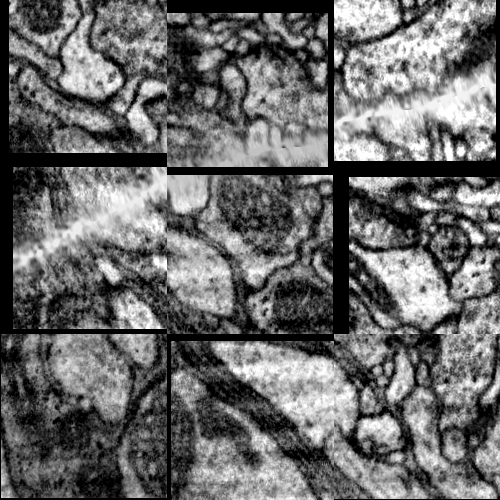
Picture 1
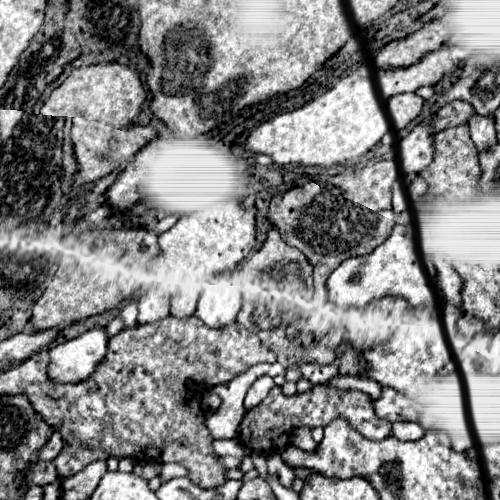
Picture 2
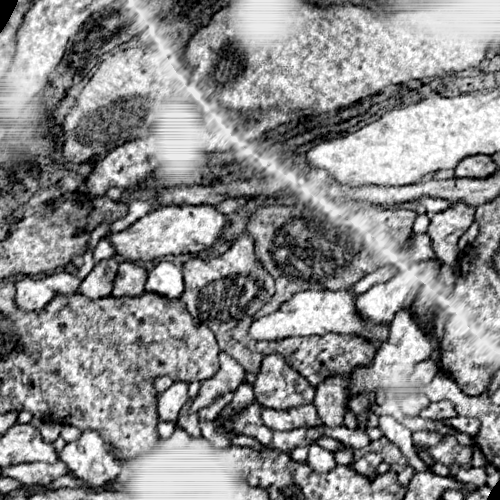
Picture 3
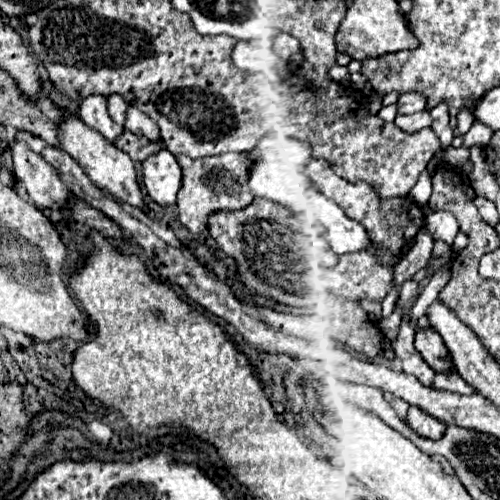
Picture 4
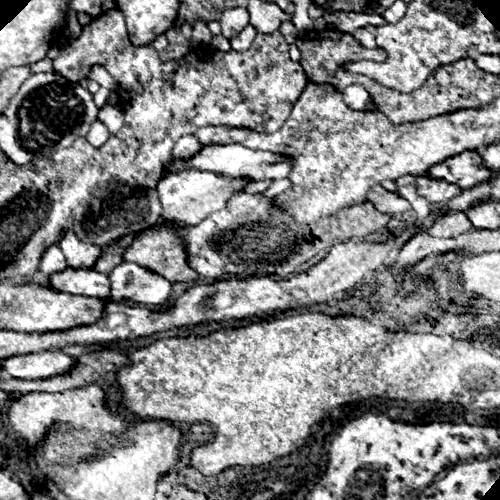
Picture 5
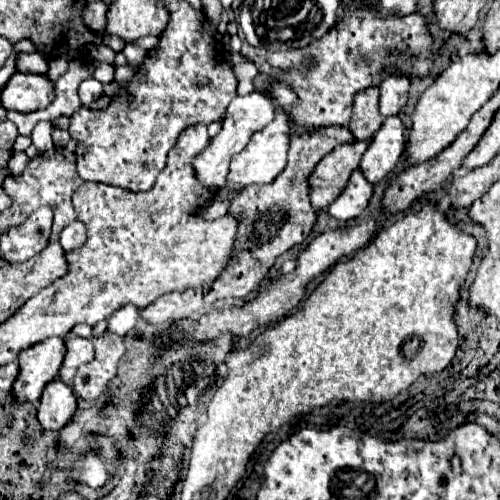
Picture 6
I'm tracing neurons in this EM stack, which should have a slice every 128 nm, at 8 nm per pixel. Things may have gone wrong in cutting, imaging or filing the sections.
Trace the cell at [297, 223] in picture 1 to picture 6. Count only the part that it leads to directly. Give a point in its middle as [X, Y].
[330, 177]

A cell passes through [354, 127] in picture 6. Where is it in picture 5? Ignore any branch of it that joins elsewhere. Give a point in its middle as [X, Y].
[79, 256]

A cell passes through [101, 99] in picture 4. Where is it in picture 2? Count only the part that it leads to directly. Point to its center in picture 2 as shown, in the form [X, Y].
[71, 361]

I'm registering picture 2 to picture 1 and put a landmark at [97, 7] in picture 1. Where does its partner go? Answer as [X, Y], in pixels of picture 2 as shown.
[62, 434]

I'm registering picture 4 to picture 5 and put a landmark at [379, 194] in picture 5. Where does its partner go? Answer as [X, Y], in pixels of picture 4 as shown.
[377, 322]

